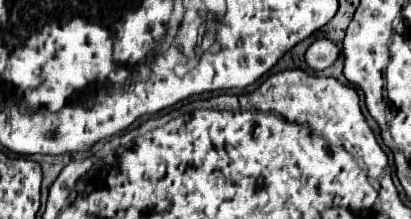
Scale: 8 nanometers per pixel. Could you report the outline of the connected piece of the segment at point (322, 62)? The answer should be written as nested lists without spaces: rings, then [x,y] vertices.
[[[319,38],[319,40],[315,40],[315,42],[307,48],[307,52],[305,52],[305,62],[307,62],[307,66],[309,66],[311,70],[321,72],[321,70],[329,68],[329,66],[337,60],[337,56],[339,56],[339,48],[337,48],[331,40]]]

